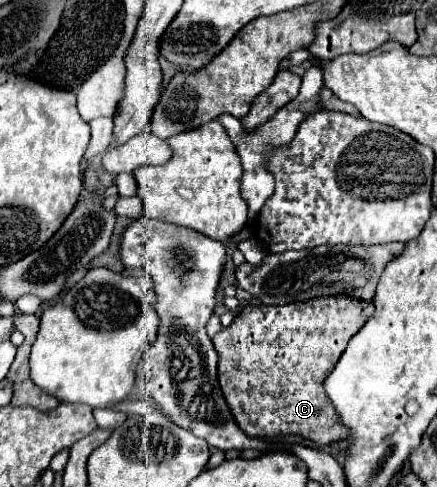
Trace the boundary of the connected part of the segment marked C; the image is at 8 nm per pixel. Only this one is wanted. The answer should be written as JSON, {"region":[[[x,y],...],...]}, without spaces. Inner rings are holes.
{"region":[[[317,297],[305,303],[289,303],[281,307],[245,307],[231,327],[221,329],[213,337],[219,353],[219,383],[239,427],[249,437],[279,439],[299,435],[317,445],[331,445],[347,439],[347,429],[335,421],[335,409],[323,391],[323,379],[337,365],[349,339],[373,315],[373,303],[351,297]]]}

